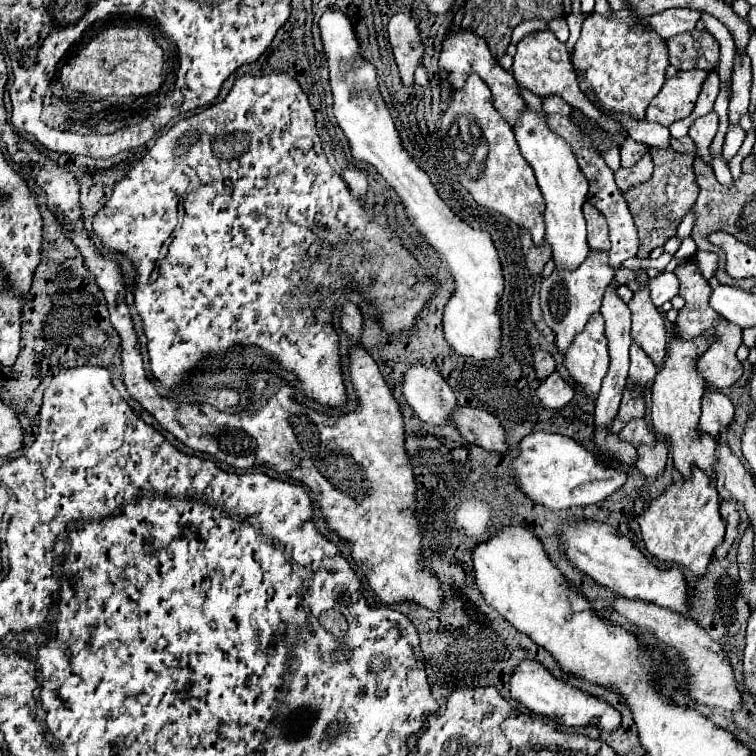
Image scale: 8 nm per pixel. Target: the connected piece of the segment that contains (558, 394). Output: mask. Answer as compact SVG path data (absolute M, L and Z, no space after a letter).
M553 372L549 378L545 378L537 390L541 404L545 408L563 408L575 394L573 386L569 386L559 372Z

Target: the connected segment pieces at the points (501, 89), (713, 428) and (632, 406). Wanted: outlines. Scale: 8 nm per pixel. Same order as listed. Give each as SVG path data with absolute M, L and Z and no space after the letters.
M459 30L459 32L451 32L445 36L443 44L441 44L441 56L439 56L439 76L445 78L445 82L449 82L453 88L461 88L465 84L465 76L469 76L471 72L477 72L481 76L481 80L489 86L491 94L493 94L493 100L495 100L495 108L501 112L501 116L507 120L507 122L515 122L517 120L517 114L521 114L521 110L525 108L525 102L519 94L519 86L513 78L511 72L503 70L495 56L491 54L487 42L469 32L469 30Z
M707 388L703 394L703 414L699 420L699 430L703 434L719 436L733 422L735 408L731 400L713 388Z
M627 378L623 400L621 400L617 416L613 418L611 432L615 432L615 434L621 432L621 428L625 426L625 422L629 422L631 418L641 418L643 414L645 414L645 400L643 398L633 398L633 382Z

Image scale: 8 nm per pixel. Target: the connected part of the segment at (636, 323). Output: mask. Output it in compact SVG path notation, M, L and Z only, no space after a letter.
M635 270L637 274L637 284L641 286L637 292L633 292L633 298L629 302L631 318L633 318L633 328L631 328L631 338L647 352L647 356L655 362L659 368L665 358L665 346L667 346L667 330L665 330L665 320L657 306L653 306L651 296L649 296L649 276L645 270Z

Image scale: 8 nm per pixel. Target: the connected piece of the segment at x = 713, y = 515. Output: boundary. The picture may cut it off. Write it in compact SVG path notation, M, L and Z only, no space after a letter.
M693 466L691 478L681 478L679 482L669 484L663 494L651 500L649 508L639 516L645 548L659 560L689 566L695 576L703 576L715 546L721 544L725 534L725 520L719 514L719 504L721 500L713 478Z

